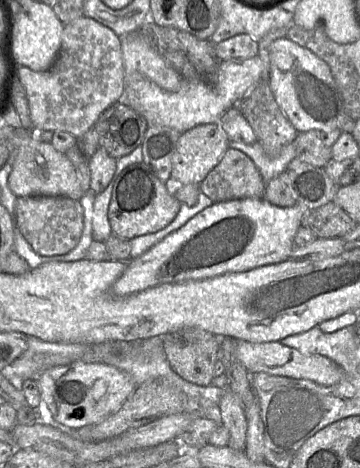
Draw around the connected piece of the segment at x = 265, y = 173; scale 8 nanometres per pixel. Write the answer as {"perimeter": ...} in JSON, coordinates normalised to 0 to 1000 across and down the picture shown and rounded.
{"perimeter":[[[639,299],[636,314],[653,316],[689,333],[706,346],[739,391],[772,378],[794,361],[797,353],[825,338],[817,306],[789,314],[764,335],[742,333],[714,303],[708,308],[683,308],[669,301]]]}

